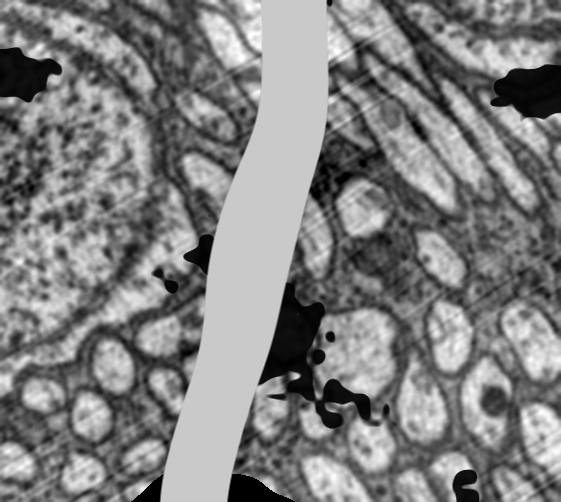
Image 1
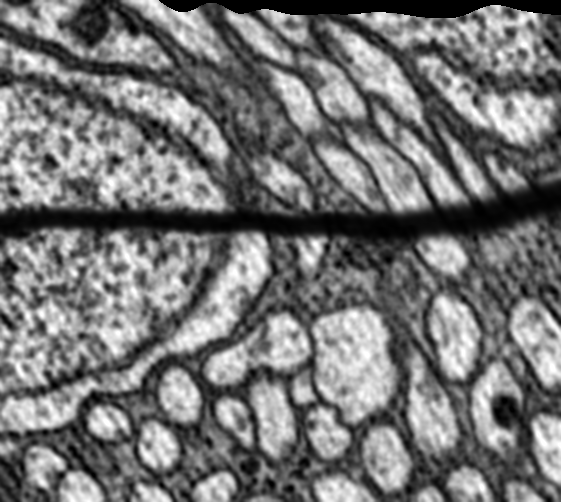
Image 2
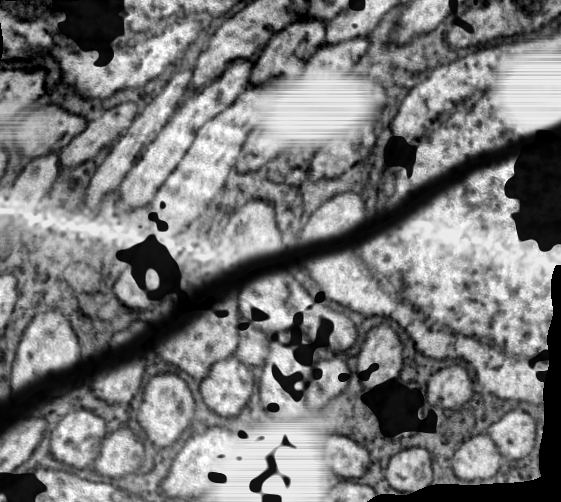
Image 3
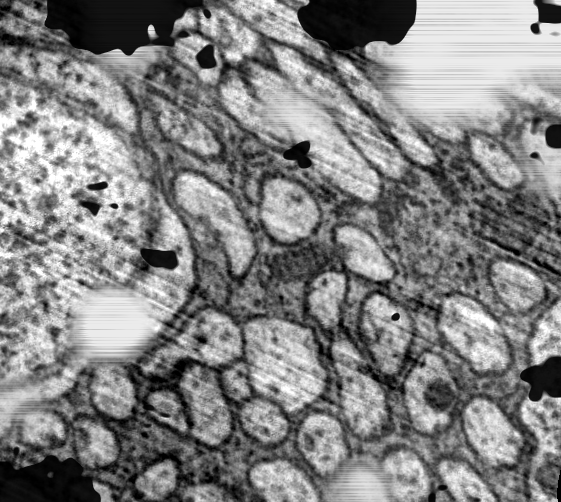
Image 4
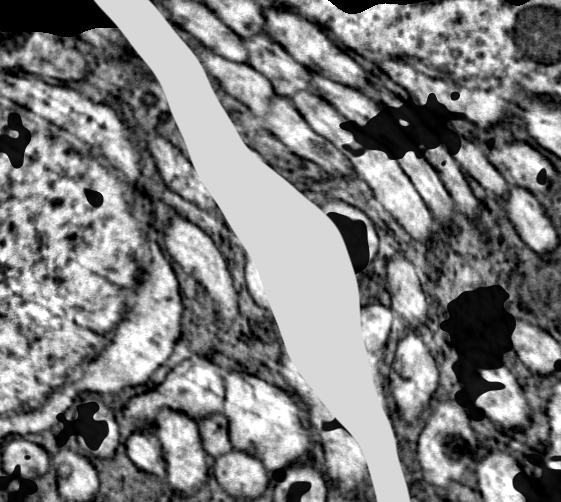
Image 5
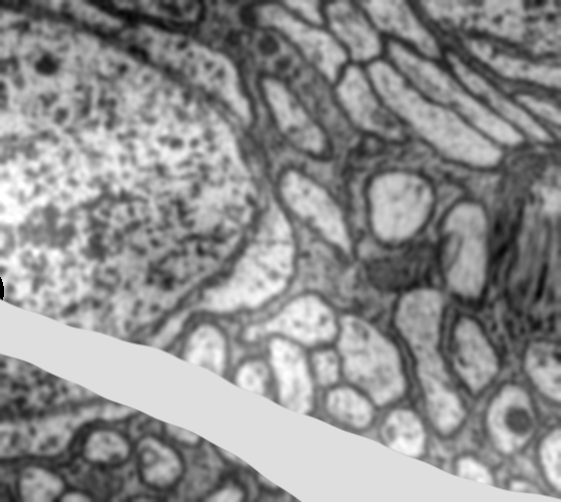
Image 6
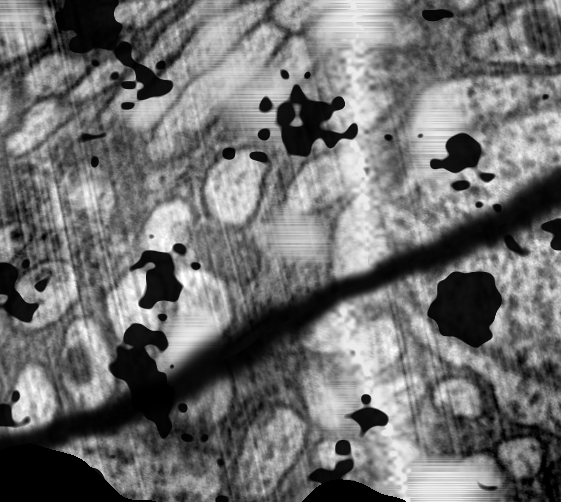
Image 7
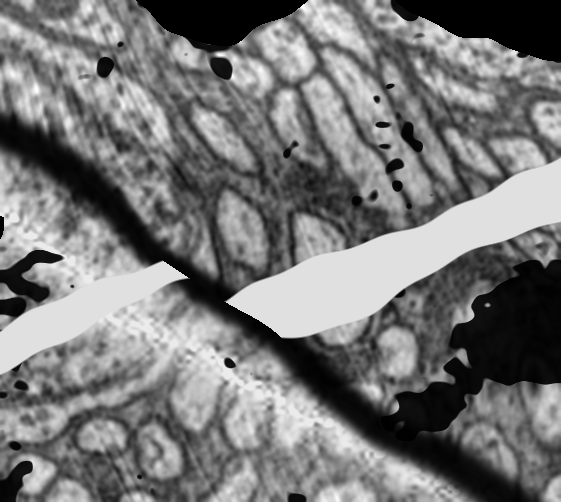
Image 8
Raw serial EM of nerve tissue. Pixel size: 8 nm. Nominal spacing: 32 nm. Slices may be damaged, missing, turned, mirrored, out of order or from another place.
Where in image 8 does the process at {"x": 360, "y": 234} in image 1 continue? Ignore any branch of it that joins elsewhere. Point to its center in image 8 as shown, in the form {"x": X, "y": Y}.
{"x": 320, "y": 247}

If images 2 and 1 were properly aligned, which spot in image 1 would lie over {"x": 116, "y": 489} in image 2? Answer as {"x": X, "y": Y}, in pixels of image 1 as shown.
{"x": 49, "y": 457}

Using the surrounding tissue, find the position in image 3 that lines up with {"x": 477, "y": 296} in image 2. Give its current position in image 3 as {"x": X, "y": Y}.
{"x": 105, "y": 324}

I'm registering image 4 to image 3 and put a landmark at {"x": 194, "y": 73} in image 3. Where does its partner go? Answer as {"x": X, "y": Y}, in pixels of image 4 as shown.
{"x": 332, "y": 61}

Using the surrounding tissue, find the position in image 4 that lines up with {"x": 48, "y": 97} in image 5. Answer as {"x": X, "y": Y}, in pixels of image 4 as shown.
{"x": 35, "y": 61}

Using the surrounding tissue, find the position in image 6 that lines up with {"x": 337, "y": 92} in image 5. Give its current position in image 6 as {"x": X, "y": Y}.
{"x": 413, "y": 65}

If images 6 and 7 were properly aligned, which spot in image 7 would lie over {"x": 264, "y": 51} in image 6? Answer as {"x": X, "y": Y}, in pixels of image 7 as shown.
{"x": 390, "y": 68}

